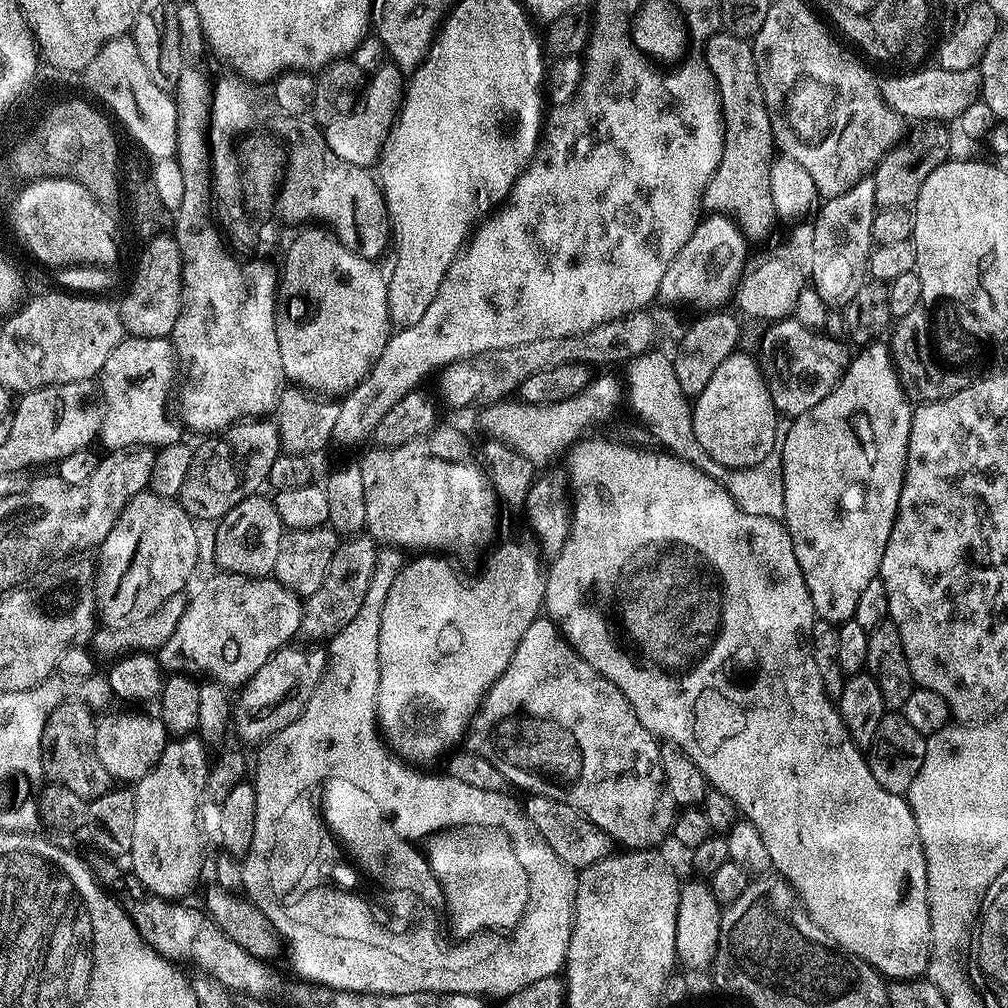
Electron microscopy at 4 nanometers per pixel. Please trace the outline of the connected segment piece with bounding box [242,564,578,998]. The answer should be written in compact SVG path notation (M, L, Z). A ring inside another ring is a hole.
M377 565L374 578L370 580L370 590L366 590L366 599L362 601L362 607L358 609L358 615L354 617L340 633L331 637L330 645L332 644L332 646L330 647L329 645L328 648L328 669L324 672L324 677L320 679L318 686L314 690L314 694L310 694L310 702L306 702L302 714L298 718L294 718L294 722L290 722L290 726L278 730L269 740L263 741L263 743L259 745L260 753L256 756L256 777L254 777L256 793L258 794L258 815L254 818L254 842L250 842L250 850L244 853L242 857L244 883L248 886L251 886L251 884L255 885L260 875L264 872L264 852L268 852L268 844L272 844L272 824L276 824L276 816L280 816L280 812L284 812L284 808L288 808L288 800L292 800L292 796L296 796L296 800L290 804L290 808L292 808L298 800L308 800L310 810L312 810L312 820L314 820L316 826L320 824L322 834L324 834L324 830L326 830L326 824L328 824L328 826L334 826L334 828L342 834L342 838L352 846L352 850L358 854L358 858L364 860L366 866L372 868L372 890L378 892L380 896L384 896L386 902L390 902L390 918L394 918L394 926L423 925L424 920L420 916L420 914L424 912L422 906L426 906L426 918L428 917L428 887L426 887L423 882L412 884L410 888L410 900L406 900L405 889L403 887L399 888L400 884L396 881L396 876L417 876L417 878L423 878L432 875L432 865L428 863L425 853L421 851L419 847L415 850L410 850L410 846L404 846L408 838L418 838L422 842L427 839L427 836L433 835L432 837L435 837L437 834L440 834L435 834L435 832L440 832L443 828L456 828L459 824L473 824L473 826L476 827L473 829L476 830L488 829L505 832L514 846L514 854L518 854L518 863L522 866L522 870L526 870L526 878L528 879L528 909L524 912L520 923L516 925L514 931L511 933L512 941L510 942L510 946L506 946L506 948L502 950L502 954L498 954L496 958L491 959L490 963L482 970L471 970L469 972L462 972L459 976L449 976L449 978L446 978L446 985L447 992L474 994L475 996L483 996L485 998L491 998L491 996L507 998L513 996L518 990L526 990L526 986L530 986L534 982L539 982L541 978L550 978L551 976L557 975L557 973L565 967L568 958L568 947L570 946L570 934L574 926L574 902L576 901L576 878L578 872L577 869L566 866L566 862L562 862L562 858L558 858L558 854L554 854L554 850L550 850L550 846L546 846L546 841L543 840L542 834L538 834L538 830L534 830L534 826L530 826L530 822L524 816L523 807L521 807L517 801L515 804L515 802L508 797L508 794L504 792L491 792L490 790L478 790L477 787L466 786L466 782L458 782L458 778L450 778L446 774L431 776L428 772L419 772L419 770L416 769L419 767L401 760L399 756L389 751L382 743L381 737L378 735L375 694L378 690L378 682L380 681L379 635L382 631L382 606L386 606L386 594L390 594L390 586L394 586L395 577L396 573L391 565ZM382 866L384 866L386 875L388 875L389 878L394 878L389 881L389 884L383 884L382 878L374 874L374 870L380 870Z

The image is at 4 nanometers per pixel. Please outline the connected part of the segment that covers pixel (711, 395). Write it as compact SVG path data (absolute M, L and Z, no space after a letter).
M743 350L731 352L726 362L714 370L706 390L694 397L692 410L694 435L699 445L723 468L757 468L777 451L778 413L755 355L747 356Z

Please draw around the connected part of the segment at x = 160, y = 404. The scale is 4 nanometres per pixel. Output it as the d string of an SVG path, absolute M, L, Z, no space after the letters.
M128 336L114 350L114 354L106 358L98 383L106 409L99 434L105 449L181 443L181 425L176 425L168 413L168 399L171 396L173 399L178 384L178 357L171 339Z

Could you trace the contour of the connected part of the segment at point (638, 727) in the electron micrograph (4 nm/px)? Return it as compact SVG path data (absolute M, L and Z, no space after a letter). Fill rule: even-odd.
M551 618L530 622L530 630L522 634L510 666L493 682L471 716L466 748L491 762L511 787L513 784L521 788L521 793L554 798L559 804L574 806L625 849L652 850L669 839L674 805L664 790L657 737L638 722L638 714L626 702L626 694L572 649Z

